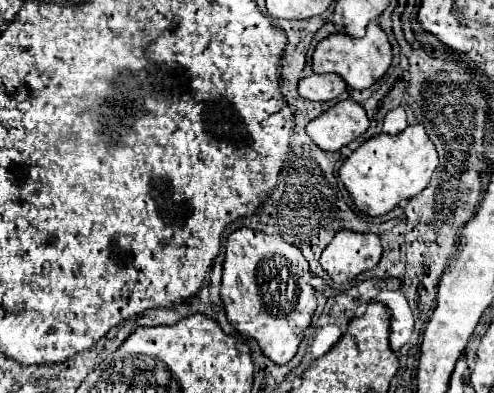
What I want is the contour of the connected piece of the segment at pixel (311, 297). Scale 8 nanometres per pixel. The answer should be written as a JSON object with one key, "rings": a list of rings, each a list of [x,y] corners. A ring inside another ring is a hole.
{"rings":[[[242,227],[226,239],[220,287],[226,317],[240,335],[256,339],[262,353],[278,365],[288,363],[296,355],[304,329],[316,311],[316,295],[310,279],[308,261],[302,253],[294,245],[286,245],[286,241],[278,241],[278,237]]]}

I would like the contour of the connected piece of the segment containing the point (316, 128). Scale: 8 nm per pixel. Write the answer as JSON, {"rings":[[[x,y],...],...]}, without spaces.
{"rings":[[[344,99],[312,119],[306,125],[306,133],[322,151],[338,151],[364,135],[368,125],[364,107],[352,99]]]}

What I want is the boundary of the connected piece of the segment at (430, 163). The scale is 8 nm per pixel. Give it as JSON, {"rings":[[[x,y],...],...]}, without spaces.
{"rings":[[[410,125],[398,135],[376,135],[364,141],[340,167],[340,179],[348,189],[354,205],[370,215],[382,217],[400,201],[412,199],[430,183],[438,167],[438,153],[422,125]]]}

